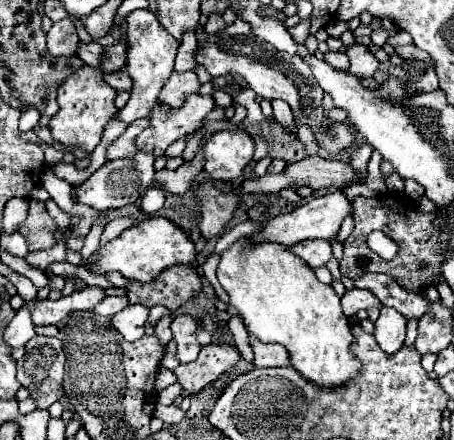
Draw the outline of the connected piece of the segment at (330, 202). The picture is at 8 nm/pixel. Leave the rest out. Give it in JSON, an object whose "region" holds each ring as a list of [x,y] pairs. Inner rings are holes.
{"region":[[[335,190],[321,198],[311,198],[307,204],[295,208],[289,214],[275,216],[275,218],[267,220],[263,230],[259,234],[253,234],[251,238],[253,240],[269,238],[269,240],[285,244],[285,246],[295,246],[297,242],[307,240],[307,238],[333,238],[339,232],[339,226],[343,224],[343,220],[347,216],[353,216],[353,202],[341,190]]]}

